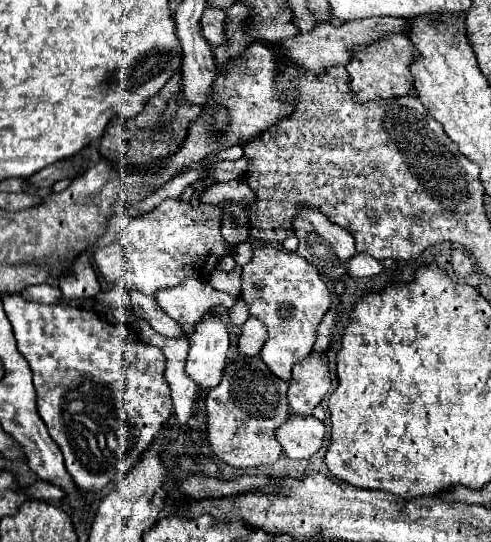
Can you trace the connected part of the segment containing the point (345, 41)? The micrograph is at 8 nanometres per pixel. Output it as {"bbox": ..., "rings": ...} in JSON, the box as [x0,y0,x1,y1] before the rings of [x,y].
{"bbox":[279,16,407,74],"rings":[[[389,16],[351,20],[351,22],[345,22],[341,26],[333,26],[331,22],[321,22],[311,32],[299,34],[299,36],[289,38],[285,42],[279,42],[279,46],[281,46],[281,52],[287,58],[291,58],[291,62],[295,62],[299,66],[305,66],[309,72],[321,74],[329,66],[345,66],[351,60],[351,52],[347,48],[351,48],[355,44],[371,44],[381,36],[395,34],[395,32],[405,32],[405,28],[407,28],[407,20],[389,18]]]}

